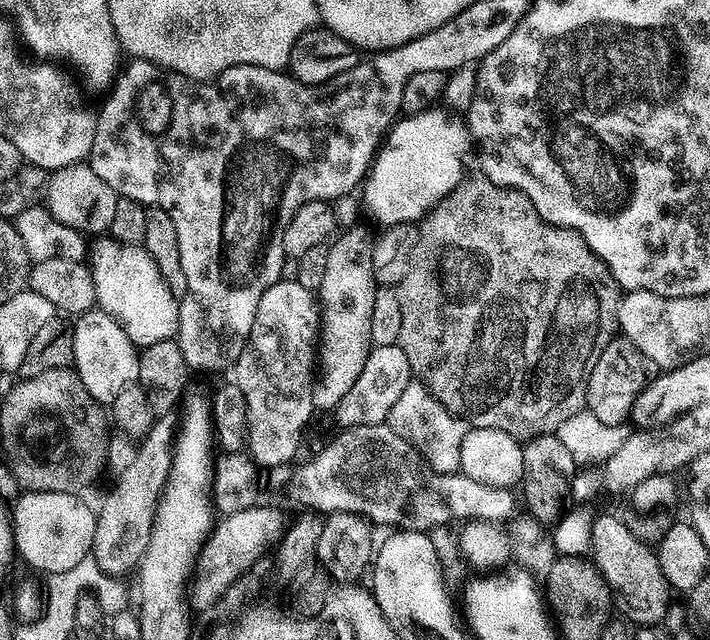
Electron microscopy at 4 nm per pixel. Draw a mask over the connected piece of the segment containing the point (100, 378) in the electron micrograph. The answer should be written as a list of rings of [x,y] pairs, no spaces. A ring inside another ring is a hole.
[[[93,310],[85,312],[74,324],[76,338],[76,353],[72,359],[74,371],[82,378],[86,390],[97,402],[105,406],[112,406],[122,390],[135,385],[140,379],[138,362],[140,353],[136,345],[130,342],[126,330],[113,316]]]

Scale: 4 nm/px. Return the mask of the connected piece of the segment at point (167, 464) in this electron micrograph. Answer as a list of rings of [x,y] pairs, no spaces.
[[[173,413],[157,417],[148,436],[141,441],[140,450],[98,508],[92,557],[109,576],[122,578],[130,571],[133,573],[148,552],[157,506],[172,469],[173,442],[177,431],[178,422]]]

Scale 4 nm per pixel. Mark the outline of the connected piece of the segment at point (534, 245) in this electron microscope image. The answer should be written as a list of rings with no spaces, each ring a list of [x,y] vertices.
[[[483,174],[475,175],[461,180],[459,186],[450,190],[450,194],[446,194],[446,198],[442,198],[442,202],[435,204],[431,212],[419,221],[420,241],[416,244],[406,278],[402,278],[398,285],[402,306],[402,334],[398,343],[406,354],[406,362],[410,362],[413,377],[426,385],[430,394],[434,394],[446,410],[459,416],[472,428],[502,430],[515,440],[527,442],[536,436],[556,434],[562,422],[585,411],[590,378],[602,354],[609,351],[611,344],[608,343],[618,336],[622,289],[602,258],[590,250],[577,232],[546,222],[526,194],[513,188],[499,188]]]

